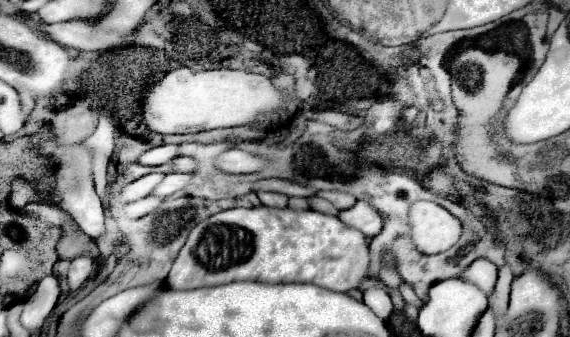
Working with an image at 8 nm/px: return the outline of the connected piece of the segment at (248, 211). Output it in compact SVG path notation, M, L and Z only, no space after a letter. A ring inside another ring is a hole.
M230 208L196 224L178 252L166 286L172 290L194 290L220 286L236 280L258 282L310 282L334 292L350 292L368 278L368 238L346 226L338 216L316 210L286 208Z

